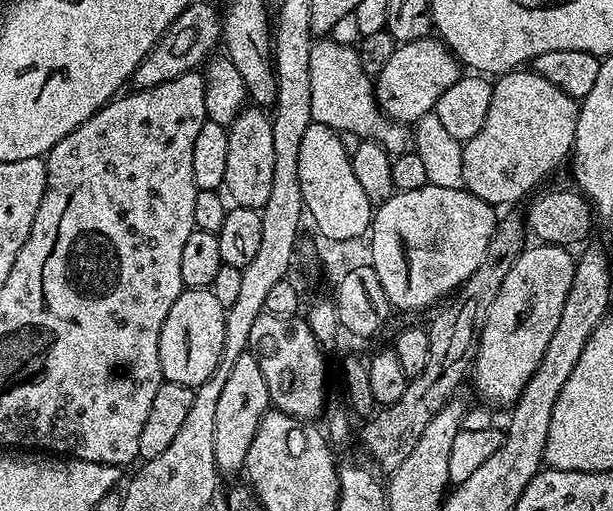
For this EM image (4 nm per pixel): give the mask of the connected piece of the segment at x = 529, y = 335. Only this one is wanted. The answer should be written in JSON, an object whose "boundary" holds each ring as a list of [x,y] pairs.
{"boundary":[[[528,245],[509,270],[477,334],[477,349],[473,357],[475,390],[485,401],[504,408],[517,401],[525,384],[529,384],[533,372],[537,372],[537,364],[541,364],[541,356],[545,356],[545,348],[549,348],[549,339],[553,337],[557,323],[561,321],[565,296],[569,296],[569,284],[573,284],[576,259],[573,254],[571,258],[572,251],[561,246],[534,245]]]}

